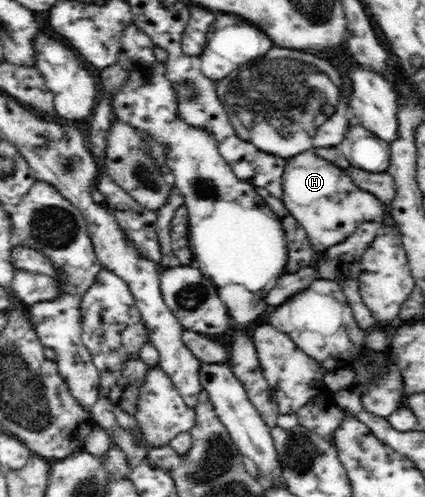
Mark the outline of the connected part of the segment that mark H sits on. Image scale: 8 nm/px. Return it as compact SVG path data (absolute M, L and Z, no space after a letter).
M304 151L290 159L281 183L281 200L285 209L302 225L316 251L323 251L345 240L362 223L382 224L390 212L390 205L382 203L378 196L358 188L344 168L337 167L314 151Z

